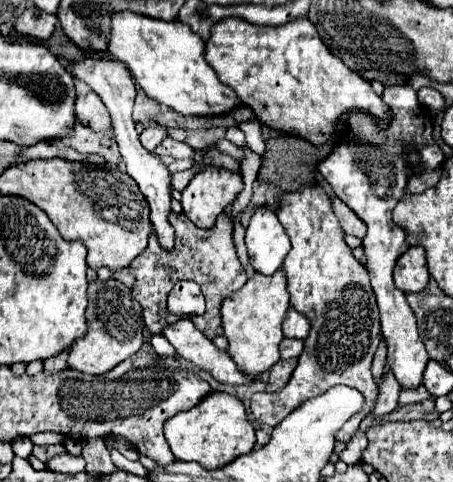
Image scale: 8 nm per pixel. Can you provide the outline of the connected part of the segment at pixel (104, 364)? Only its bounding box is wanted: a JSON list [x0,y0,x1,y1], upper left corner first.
[68,279,144,375]

